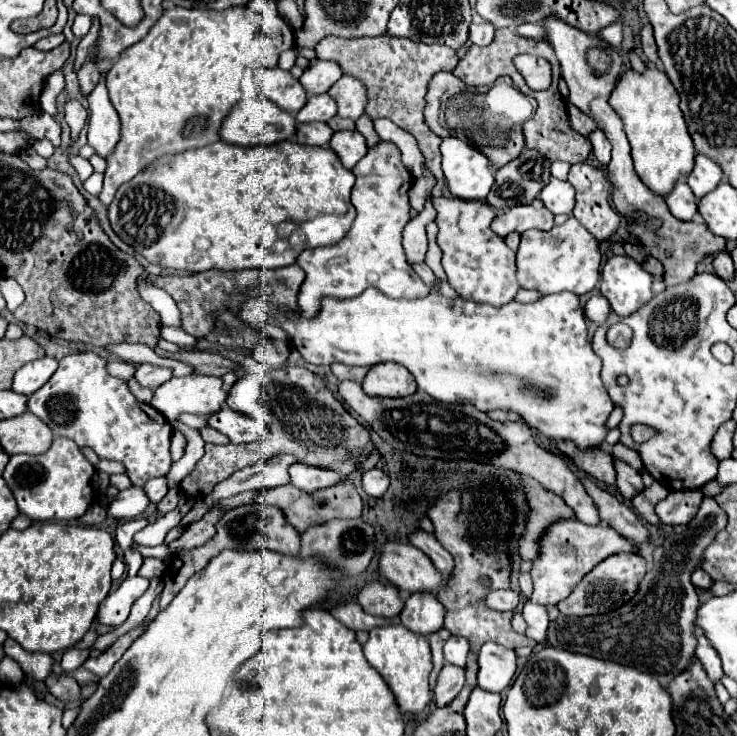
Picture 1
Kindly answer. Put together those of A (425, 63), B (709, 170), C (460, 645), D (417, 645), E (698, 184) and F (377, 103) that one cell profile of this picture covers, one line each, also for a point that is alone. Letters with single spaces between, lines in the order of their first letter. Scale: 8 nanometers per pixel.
A F
B E
C
D

